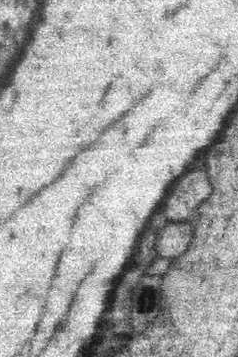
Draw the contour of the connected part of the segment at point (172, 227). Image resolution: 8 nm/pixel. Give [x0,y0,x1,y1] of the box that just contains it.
[155,221,192,258]

